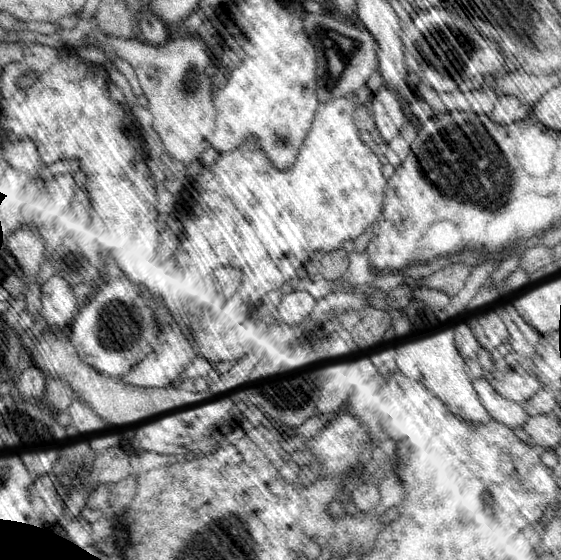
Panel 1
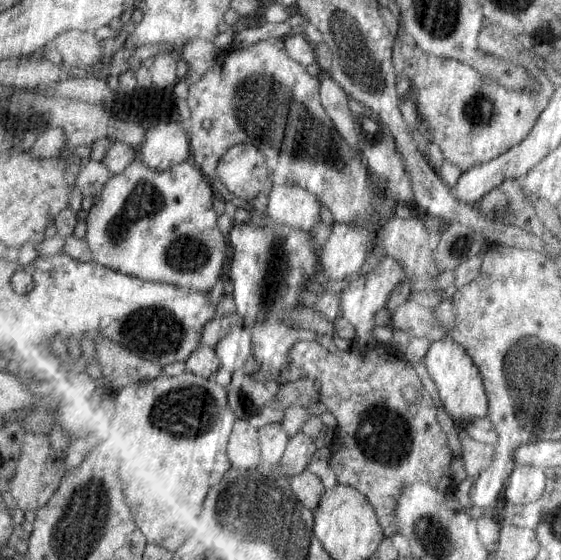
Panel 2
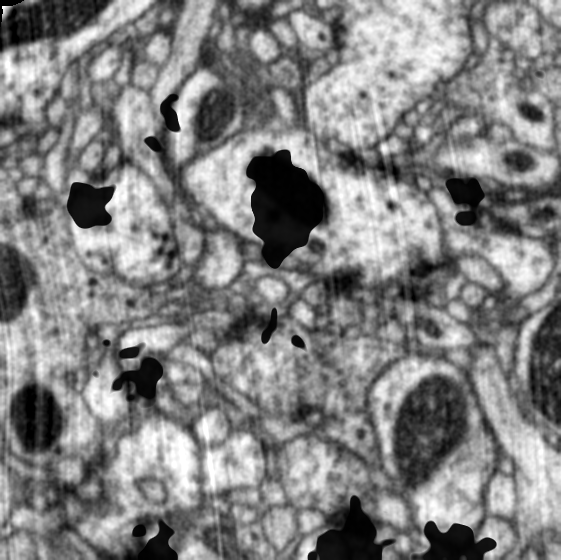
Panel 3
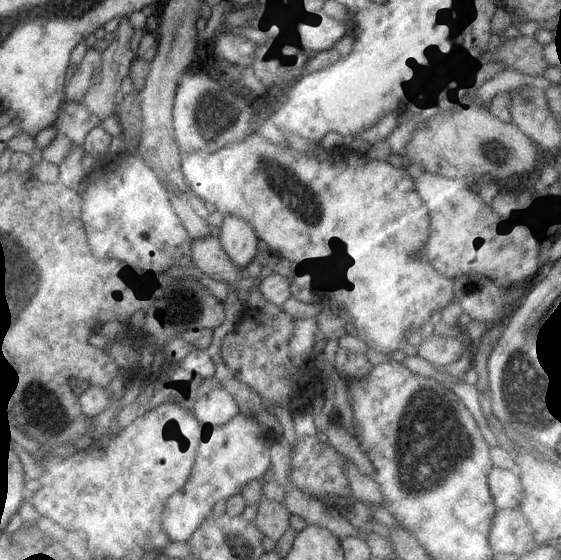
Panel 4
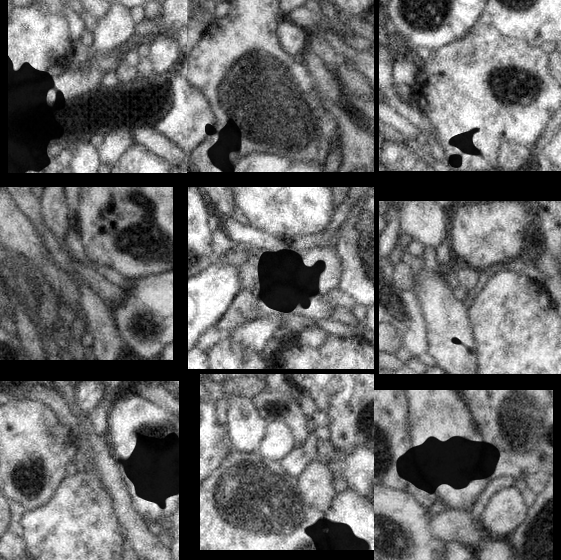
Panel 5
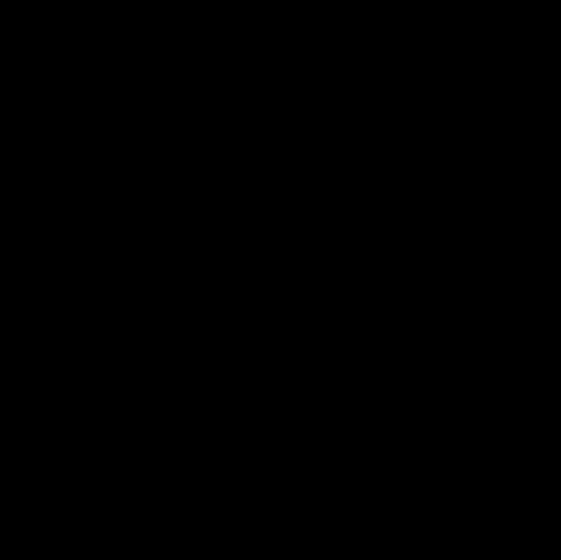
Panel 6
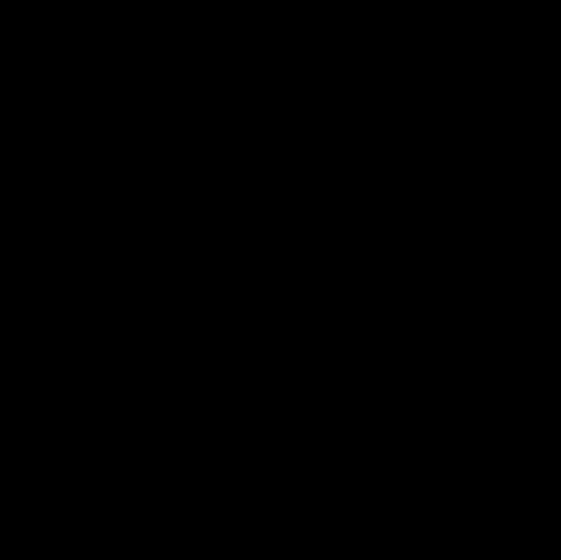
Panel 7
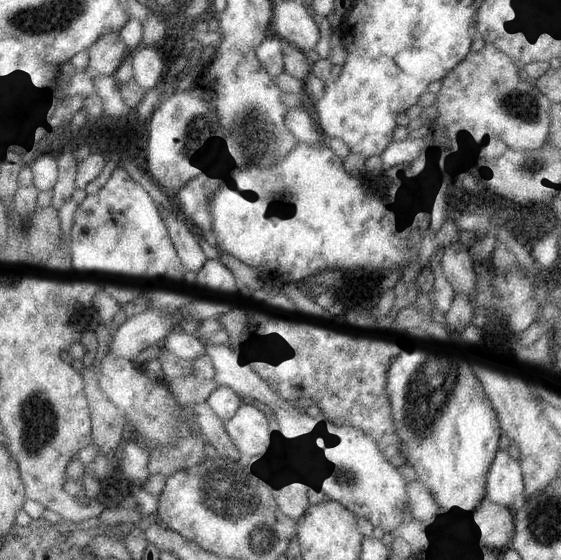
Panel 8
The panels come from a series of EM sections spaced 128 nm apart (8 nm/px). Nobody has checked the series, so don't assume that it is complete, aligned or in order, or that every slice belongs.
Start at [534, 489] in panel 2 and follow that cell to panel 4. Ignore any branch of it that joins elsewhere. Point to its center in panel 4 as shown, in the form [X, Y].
[504, 485]

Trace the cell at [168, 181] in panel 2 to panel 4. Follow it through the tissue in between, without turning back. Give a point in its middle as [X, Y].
[127, 215]

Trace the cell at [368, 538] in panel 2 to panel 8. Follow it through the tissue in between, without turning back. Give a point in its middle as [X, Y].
[329, 539]

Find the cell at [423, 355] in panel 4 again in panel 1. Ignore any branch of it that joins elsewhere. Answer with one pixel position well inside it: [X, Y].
[386, 106]

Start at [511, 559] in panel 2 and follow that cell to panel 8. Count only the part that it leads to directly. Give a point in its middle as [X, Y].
[494, 527]

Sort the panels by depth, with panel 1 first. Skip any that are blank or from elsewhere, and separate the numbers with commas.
1, 4, 3, 8, 5, 2

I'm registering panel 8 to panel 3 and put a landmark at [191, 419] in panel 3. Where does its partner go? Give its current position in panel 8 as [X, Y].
[195, 393]

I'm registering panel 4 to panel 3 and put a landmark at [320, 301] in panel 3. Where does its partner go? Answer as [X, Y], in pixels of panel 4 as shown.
[320, 306]

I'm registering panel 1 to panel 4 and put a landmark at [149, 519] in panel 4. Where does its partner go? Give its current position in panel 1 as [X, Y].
[483, 451]

